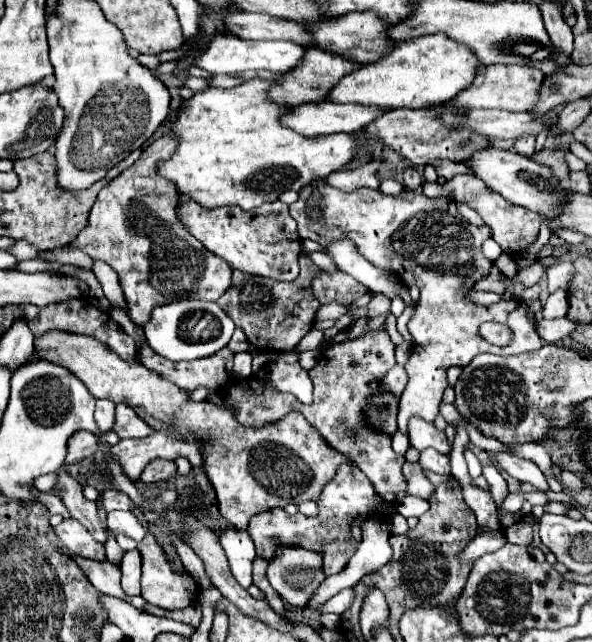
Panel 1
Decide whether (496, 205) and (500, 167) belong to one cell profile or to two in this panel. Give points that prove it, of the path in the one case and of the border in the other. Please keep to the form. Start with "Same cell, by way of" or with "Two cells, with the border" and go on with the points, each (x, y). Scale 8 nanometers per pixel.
Two cells, with the border (471, 174), (478, 177), (489, 189), (499, 193), (499, 195), (502, 195), (512, 204), (521, 205), (521, 207), (539, 213), (542, 216)

